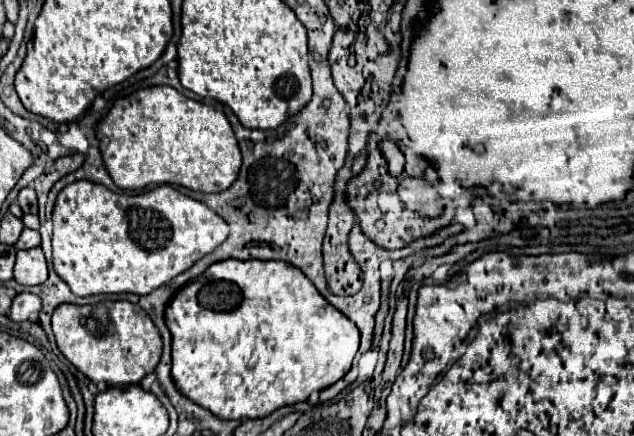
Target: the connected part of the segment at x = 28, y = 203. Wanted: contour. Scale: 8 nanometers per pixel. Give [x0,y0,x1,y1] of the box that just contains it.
[17,187,37,213]

